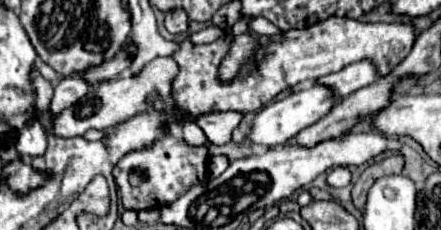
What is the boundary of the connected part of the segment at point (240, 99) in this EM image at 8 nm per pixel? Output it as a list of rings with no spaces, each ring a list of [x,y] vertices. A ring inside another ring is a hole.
[[[330,16],[308,28],[294,28],[284,32],[284,38],[278,42],[274,54],[266,54],[250,74],[238,74],[232,78],[232,82],[222,82],[218,78],[218,66],[222,64],[222,58],[226,58],[230,42],[234,42],[232,34],[224,34],[206,46],[196,46],[184,40],[180,50],[172,56],[180,66],[180,74],[172,82],[172,98],[178,112],[192,122],[198,118],[198,114],[210,112],[256,112],[286,88],[304,80],[316,80],[320,76],[338,72],[354,62],[360,62],[362,58],[370,58],[370,62],[378,66],[378,76],[386,76],[408,56],[414,40],[414,30],[406,24],[370,24]]]

